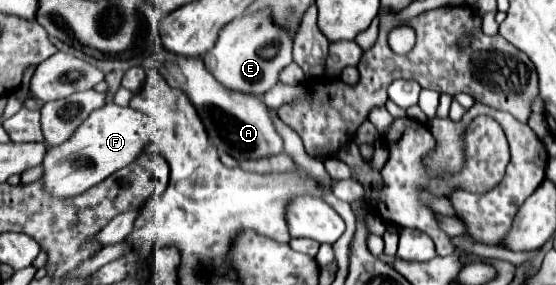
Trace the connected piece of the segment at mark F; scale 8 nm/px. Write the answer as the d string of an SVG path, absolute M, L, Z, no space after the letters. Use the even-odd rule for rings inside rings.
M105 104L95 110L69 138L59 146L51 146L45 152L45 174L41 176L45 190L57 198L71 198L83 194L85 190L97 186L113 172L129 166L137 156L145 150L147 144L153 142L153 130L149 128L149 120L139 110L129 106Z

